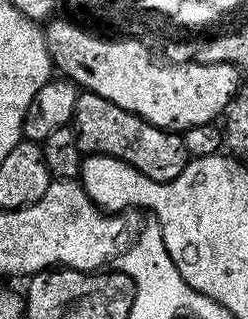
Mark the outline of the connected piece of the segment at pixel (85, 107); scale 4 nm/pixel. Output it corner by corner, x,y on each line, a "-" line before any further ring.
79,92
72,128
83,154
99,153
105,157
115,157
148,175
148,179
153,181
176,179
176,175
184,171
188,160
186,148
177,132
156,127
132,111
124,111
124,107
108,103
108,99
95,93

